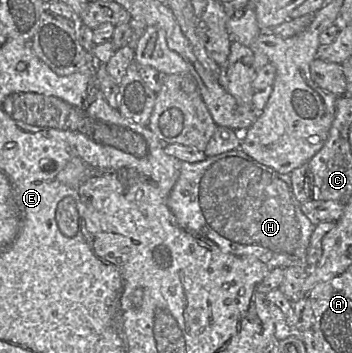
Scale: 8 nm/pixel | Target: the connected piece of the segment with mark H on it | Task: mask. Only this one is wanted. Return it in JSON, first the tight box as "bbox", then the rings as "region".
{"bbox":[167,148,314,269],"region":[[[240,148],[206,156],[199,162],[181,161],[179,177],[171,189],[167,204],[178,224],[214,242],[223,252],[254,256],[269,269],[307,265],[307,249],[314,224],[301,210],[291,184],[290,174],[278,173],[251,158]]]}

